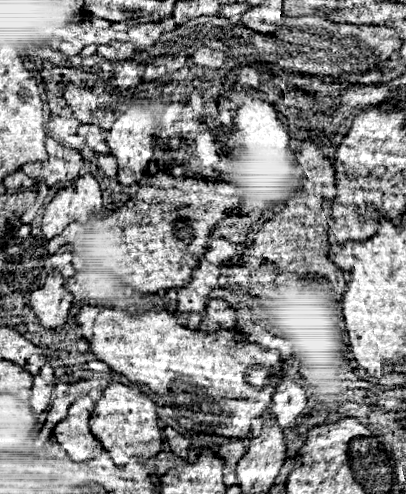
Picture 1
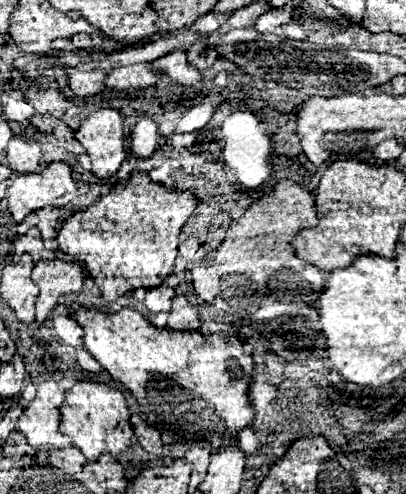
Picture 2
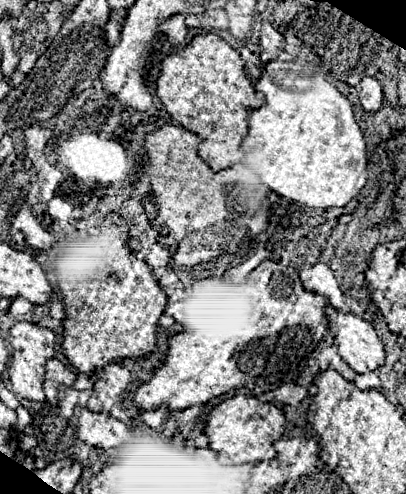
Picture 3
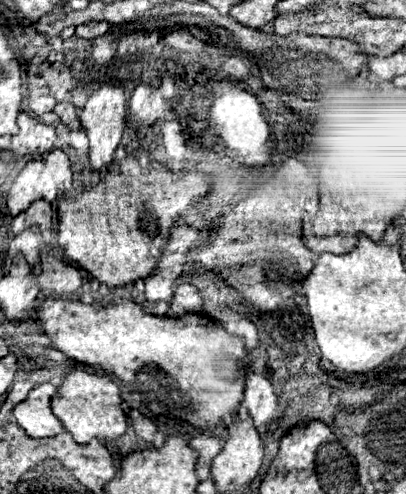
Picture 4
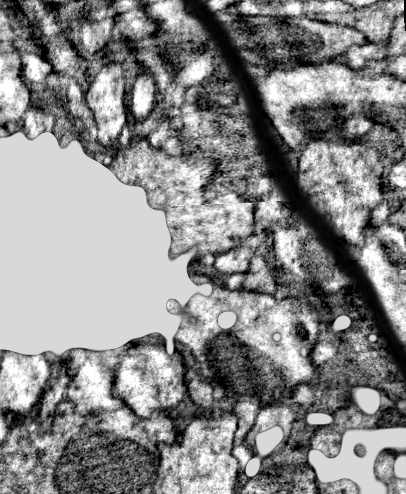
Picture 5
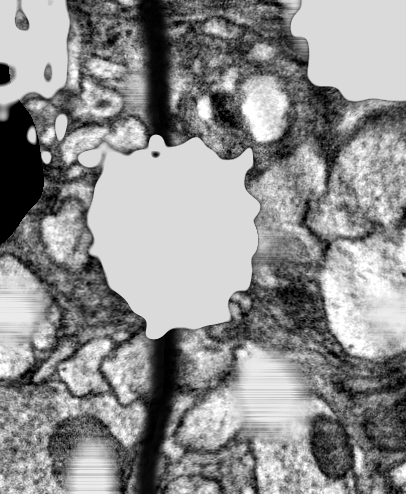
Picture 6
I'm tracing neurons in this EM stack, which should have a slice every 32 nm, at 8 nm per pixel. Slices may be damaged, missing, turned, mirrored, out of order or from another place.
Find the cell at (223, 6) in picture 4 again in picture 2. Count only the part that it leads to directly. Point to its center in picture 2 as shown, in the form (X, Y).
(209, 24)

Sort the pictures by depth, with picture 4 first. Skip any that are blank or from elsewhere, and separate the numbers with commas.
4, 1, 6, 3, 2, 5

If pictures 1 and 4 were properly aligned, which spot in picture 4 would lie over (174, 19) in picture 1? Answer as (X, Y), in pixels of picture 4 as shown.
(147, 0)

